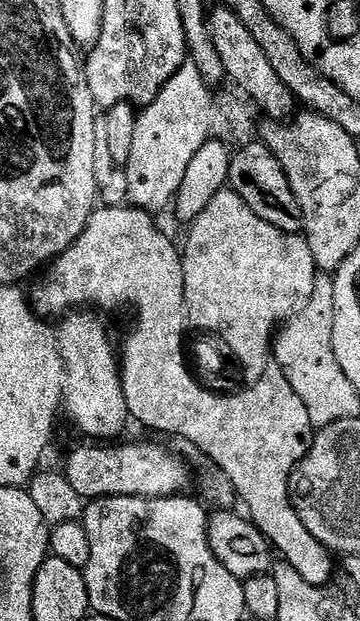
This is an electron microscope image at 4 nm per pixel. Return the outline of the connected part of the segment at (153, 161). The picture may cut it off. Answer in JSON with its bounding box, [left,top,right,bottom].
[123,63,215,215]

